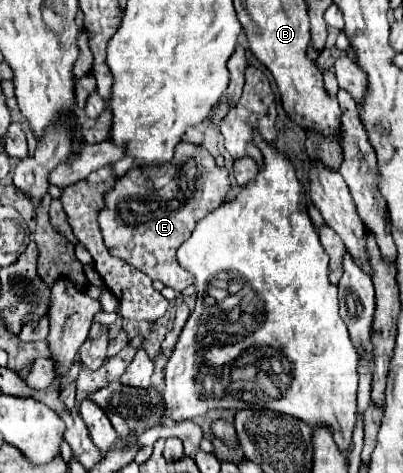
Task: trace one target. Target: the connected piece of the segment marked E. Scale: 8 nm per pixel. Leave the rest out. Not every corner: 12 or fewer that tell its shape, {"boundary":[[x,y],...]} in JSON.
{"boundary":[[180,141],[116,181],[104,243],[180,293],[176,247],[228,201],[228,169]]}

